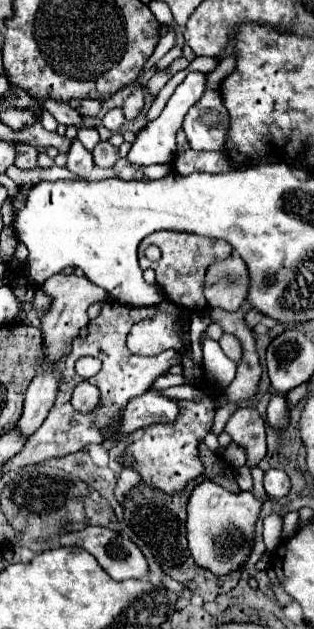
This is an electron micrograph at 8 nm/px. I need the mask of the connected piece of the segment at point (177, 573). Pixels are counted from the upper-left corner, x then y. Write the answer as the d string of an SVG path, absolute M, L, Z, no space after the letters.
M140 483L136 485L124 501L124 521L128 527L150 547L154 559L162 567L162 571L182 583L192 593L200 595L204 601L214 601L218 595L232 591L240 581L240 571L228 573L226 577L214 577L206 569L198 569L194 565L194 559L188 555L186 547L186 529L184 529L184 515L186 515L186 503L190 499L192 487L186 487L182 493L176 493L174 497L166 497L164 493L158 493L156 489L150 489L148 485Z

